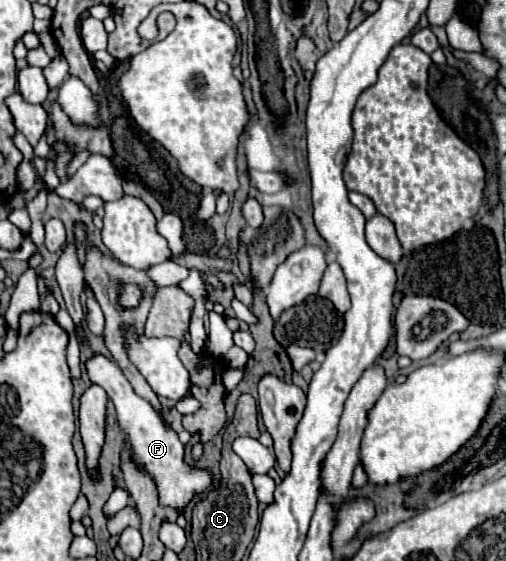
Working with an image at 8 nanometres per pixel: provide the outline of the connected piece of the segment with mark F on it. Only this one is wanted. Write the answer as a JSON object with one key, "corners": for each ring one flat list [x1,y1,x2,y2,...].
{"corners":[[96,355,86,365,88,365,90,379,96,385,100,385,108,393,108,397,112,399,116,413,118,413,118,425,120,425,120,431,124,435,124,441,130,443,132,459,138,467,144,467,148,471,148,475,152,477,152,481,156,483,160,505,172,507,182,515,186,505,196,495,200,495,208,487,212,487,212,483,214,483,212,471,210,469,198,469,196,465,184,461,184,449,186,447,178,439,176,431,164,423,162,415,146,399,142,399,134,393,132,385,128,383,124,373,120,371,120,367,112,359]]}

